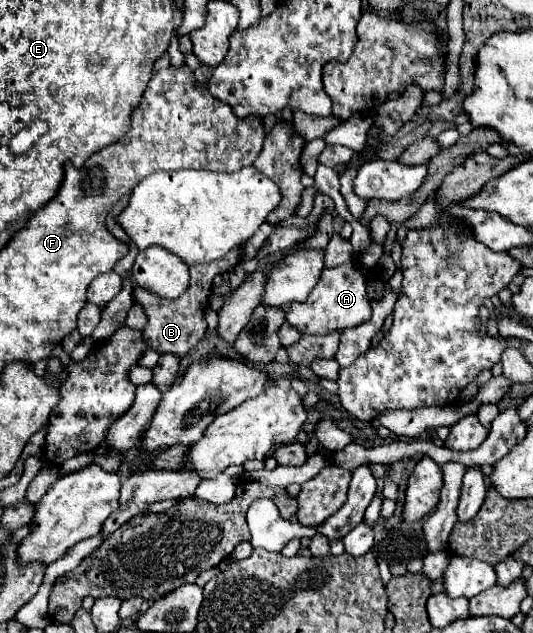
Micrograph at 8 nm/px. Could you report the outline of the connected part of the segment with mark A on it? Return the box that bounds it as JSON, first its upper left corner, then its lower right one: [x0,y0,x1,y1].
[287,265,371,335]

